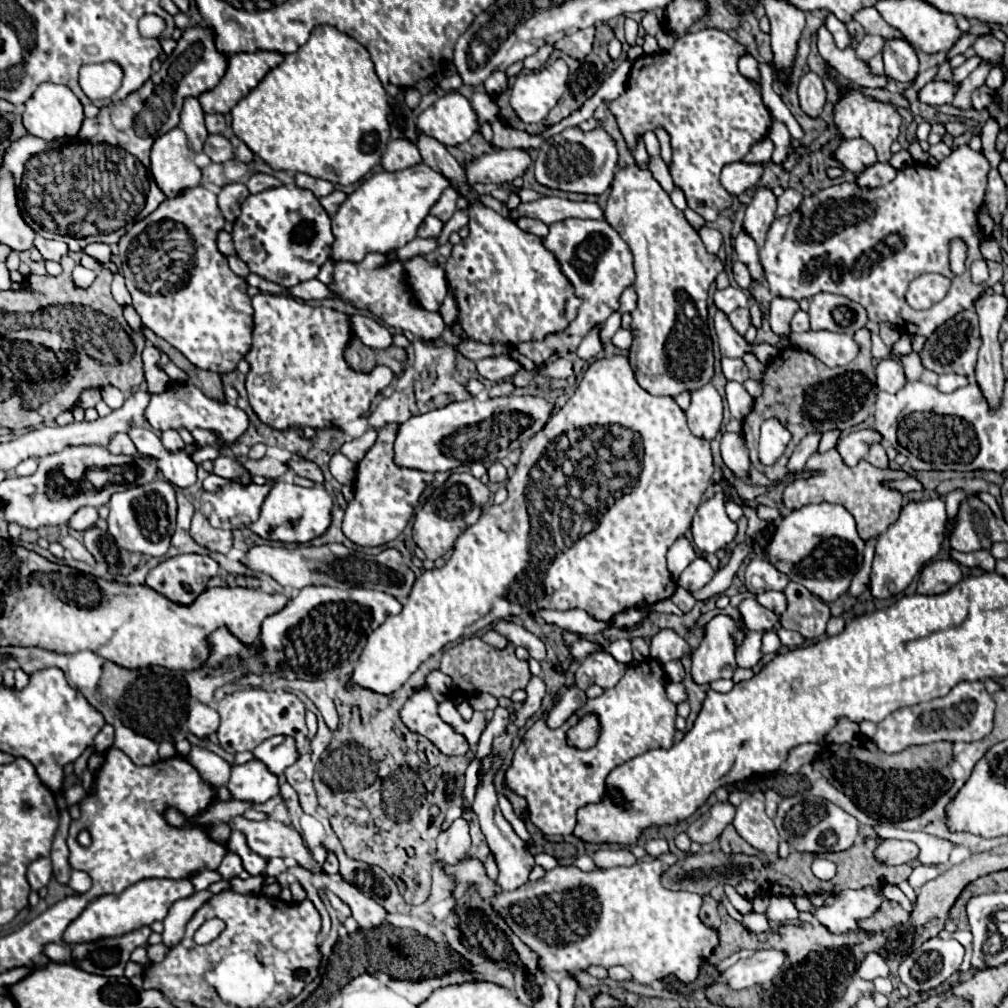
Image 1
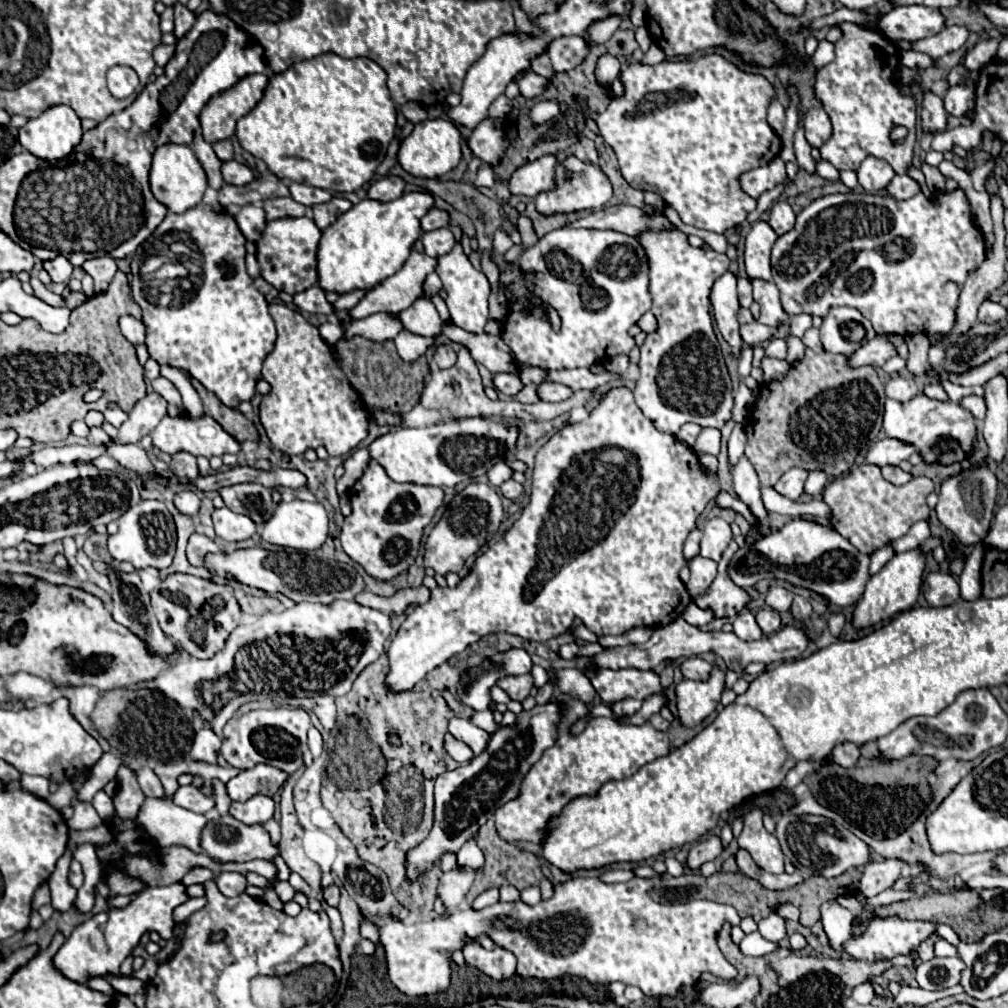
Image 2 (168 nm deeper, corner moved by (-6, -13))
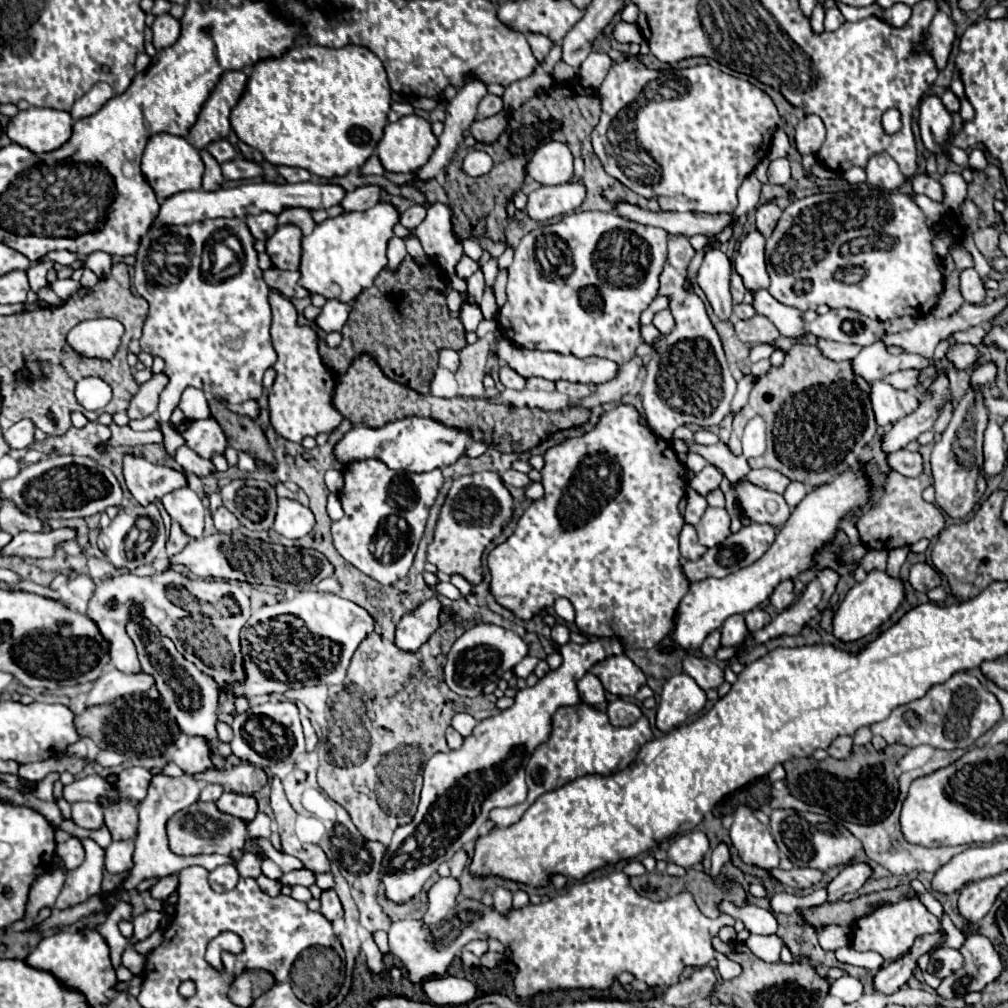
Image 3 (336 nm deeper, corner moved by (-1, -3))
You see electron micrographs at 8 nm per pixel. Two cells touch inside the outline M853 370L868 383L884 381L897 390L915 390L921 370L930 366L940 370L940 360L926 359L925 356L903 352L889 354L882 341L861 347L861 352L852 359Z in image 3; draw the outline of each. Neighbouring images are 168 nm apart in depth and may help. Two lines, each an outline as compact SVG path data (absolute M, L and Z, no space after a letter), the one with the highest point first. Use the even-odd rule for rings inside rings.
M882 341L861 347L861 352L852 359L853 370L868 383L883 381L885 376L899 370L926 370L930 366L940 370L940 360L926 359L925 356L903 352L898 355L889 354Z
M899 370L883 378L883 381L897 390L915 390L919 383L919 370Z

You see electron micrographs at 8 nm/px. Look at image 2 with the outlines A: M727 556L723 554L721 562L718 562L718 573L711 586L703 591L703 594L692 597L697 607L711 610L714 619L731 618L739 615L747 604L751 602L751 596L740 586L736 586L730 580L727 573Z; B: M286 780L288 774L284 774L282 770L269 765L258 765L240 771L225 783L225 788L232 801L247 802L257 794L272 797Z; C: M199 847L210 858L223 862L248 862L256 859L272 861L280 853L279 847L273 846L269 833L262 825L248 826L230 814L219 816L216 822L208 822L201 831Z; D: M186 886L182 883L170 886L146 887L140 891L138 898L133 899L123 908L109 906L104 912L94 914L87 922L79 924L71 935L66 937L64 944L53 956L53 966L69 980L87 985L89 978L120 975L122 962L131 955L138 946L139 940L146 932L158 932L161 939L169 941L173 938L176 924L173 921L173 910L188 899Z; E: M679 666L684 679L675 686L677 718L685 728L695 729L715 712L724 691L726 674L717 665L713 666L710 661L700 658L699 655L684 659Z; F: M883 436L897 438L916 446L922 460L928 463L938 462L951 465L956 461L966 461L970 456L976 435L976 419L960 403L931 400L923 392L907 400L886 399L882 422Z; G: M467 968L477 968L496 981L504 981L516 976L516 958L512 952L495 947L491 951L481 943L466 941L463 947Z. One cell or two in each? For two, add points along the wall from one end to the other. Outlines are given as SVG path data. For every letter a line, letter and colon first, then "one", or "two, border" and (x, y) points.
A: one
B: one
C: one
D: one
E: two, border (714, 666), (709, 676), (703, 681), (684, 679)
F: one
G: one

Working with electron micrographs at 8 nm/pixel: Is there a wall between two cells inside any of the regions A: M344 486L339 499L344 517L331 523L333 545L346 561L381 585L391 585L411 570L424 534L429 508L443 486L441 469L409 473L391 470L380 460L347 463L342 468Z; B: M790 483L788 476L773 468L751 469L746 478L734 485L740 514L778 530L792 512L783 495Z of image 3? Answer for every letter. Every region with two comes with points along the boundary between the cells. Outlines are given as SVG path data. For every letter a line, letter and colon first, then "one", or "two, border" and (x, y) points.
A: one
B: two, border (746, 477), (750, 482), (782, 495)

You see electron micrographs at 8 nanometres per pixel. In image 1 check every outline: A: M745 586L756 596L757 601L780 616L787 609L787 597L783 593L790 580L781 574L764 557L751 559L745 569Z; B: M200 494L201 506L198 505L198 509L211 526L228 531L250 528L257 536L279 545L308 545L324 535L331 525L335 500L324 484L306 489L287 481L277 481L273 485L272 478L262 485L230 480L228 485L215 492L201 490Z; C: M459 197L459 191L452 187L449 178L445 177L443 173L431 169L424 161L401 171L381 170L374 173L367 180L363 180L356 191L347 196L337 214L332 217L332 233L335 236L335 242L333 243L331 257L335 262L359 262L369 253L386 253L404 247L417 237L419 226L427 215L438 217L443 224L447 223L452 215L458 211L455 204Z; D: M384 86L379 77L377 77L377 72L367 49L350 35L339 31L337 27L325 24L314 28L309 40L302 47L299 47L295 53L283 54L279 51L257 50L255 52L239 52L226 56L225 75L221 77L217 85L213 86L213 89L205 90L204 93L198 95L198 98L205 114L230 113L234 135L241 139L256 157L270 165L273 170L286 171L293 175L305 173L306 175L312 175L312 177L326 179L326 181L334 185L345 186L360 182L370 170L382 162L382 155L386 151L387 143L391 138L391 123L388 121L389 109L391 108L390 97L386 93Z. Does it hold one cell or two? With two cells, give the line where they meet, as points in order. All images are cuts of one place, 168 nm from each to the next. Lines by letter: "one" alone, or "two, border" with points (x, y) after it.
A: two, border (782, 591), (769, 589), (755, 595)
B: two, border (273, 485), (260, 506), (257, 518), (250, 527)
C: two, border (451, 186), (432, 205), (429, 210), (430, 214)
D: two, border (286, 54), (283, 60), (230, 109), (230, 112)

